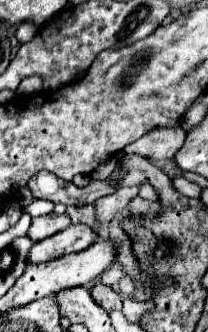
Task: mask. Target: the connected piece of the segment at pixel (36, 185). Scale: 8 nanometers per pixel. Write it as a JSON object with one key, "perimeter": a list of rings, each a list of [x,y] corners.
{"perimeter":[[[39,171],[29,179],[27,187],[33,191],[37,199],[49,199],[53,203],[63,203],[63,205],[89,205],[95,203],[99,197],[105,197],[115,191],[111,187],[111,181],[117,179],[117,171],[107,179],[107,181],[93,181],[87,187],[77,187],[71,181],[63,181],[61,177],[49,173],[49,171]]]}

